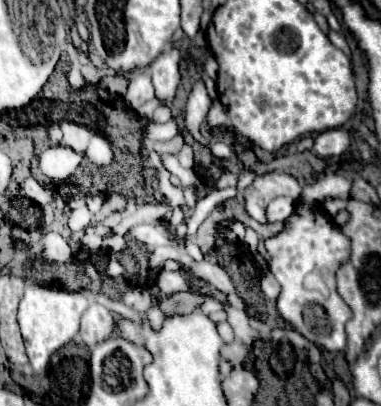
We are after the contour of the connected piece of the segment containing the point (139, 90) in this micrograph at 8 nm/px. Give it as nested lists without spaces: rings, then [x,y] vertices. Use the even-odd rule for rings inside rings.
[[[139,74],[129,82],[127,94],[125,94],[125,102],[137,110],[141,104],[145,104],[147,100],[155,98],[155,90],[153,90],[153,82],[149,74]]]

